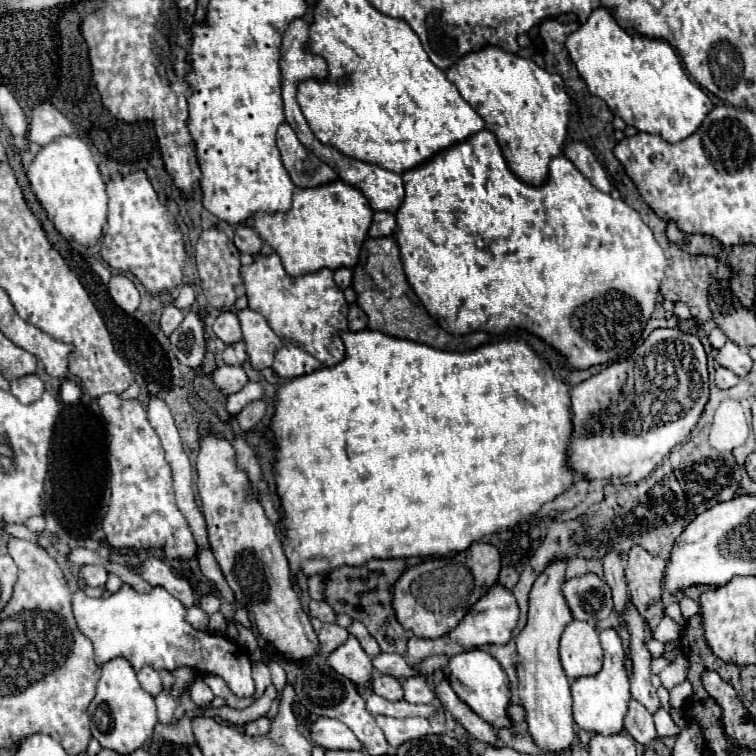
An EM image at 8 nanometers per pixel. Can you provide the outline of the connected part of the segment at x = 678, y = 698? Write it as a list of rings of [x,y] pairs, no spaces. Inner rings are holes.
[[[685,680],[685,682],[679,684],[679,686],[675,686],[675,688],[671,690],[671,706],[673,706],[673,708],[681,708],[691,692],[693,692],[693,688],[691,688],[691,682],[689,682],[689,680]]]

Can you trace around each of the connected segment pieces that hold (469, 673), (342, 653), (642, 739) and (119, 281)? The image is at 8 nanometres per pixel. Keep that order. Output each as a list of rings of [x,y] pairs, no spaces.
[[[467,650],[449,660],[445,666],[445,672],[451,676],[453,690],[457,696],[485,722],[489,722],[493,728],[511,728],[513,722],[507,714],[509,702],[511,702],[511,692],[509,692],[509,678],[505,670],[499,666],[499,662],[487,654],[485,650]]]
[[[349,636],[349,640],[343,646],[339,646],[335,652],[329,654],[329,666],[335,668],[335,672],[347,676],[357,686],[371,684],[373,664],[355,636]]]
[[[637,700],[629,702],[629,710],[625,716],[625,730],[639,742],[639,744],[649,744],[651,740],[657,738],[655,726],[653,726],[653,716],[639,704]]]
[[[115,274],[109,282],[109,294],[115,300],[115,304],[125,310],[127,314],[135,312],[141,304],[139,298],[139,290],[135,288],[135,284],[125,276],[125,274]]]

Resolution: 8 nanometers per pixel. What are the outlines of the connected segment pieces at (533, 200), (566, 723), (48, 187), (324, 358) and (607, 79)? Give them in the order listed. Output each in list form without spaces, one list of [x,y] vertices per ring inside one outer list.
[[[481,130],[473,136],[469,136],[463,142],[457,142],[441,152],[437,152],[433,158],[429,158],[425,164],[419,164],[403,174],[405,182],[405,200],[401,208],[397,210],[397,232],[395,240],[401,250],[405,276],[427,308],[427,312],[439,322],[443,330],[447,330],[453,336],[471,334],[471,332],[487,332],[487,334],[503,334],[505,330],[527,330],[533,336],[541,338],[545,344],[549,344],[563,360],[567,370],[587,370],[591,366],[617,362],[629,356],[629,352],[635,348],[637,340],[641,338],[641,332],[651,318],[655,310],[655,300],[659,294],[661,280],[665,276],[667,260],[663,254],[663,248],[657,244],[653,232],[649,226],[641,220],[639,212],[635,212],[631,206],[627,206],[623,200],[615,200],[605,192],[599,192],[565,156],[557,156],[549,164],[549,182],[543,186],[529,186],[515,178],[511,170],[507,168],[507,162],[501,154],[501,148],[495,140],[495,136],[489,130]]]
[[[553,560],[535,580],[529,594],[529,620],[523,632],[517,636],[517,676],[519,696],[527,710],[527,724],[533,740],[547,752],[559,754],[567,750],[575,740],[575,722],[571,716],[571,692],[569,680],[559,662],[559,638],[565,626],[573,620],[567,600],[561,592],[565,584],[565,560]]]
[[[77,134],[61,136],[43,146],[29,166],[27,178],[49,220],[67,240],[79,242],[83,246],[95,246],[99,242],[103,234],[101,230],[107,222],[109,198],[91,148]]]
[[[257,254],[251,266],[241,268],[241,276],[247,286],[249,308],[261,312],[283,342],[311,352],[311,356],[315,356],[323,366],[335,366],[345,358],[345,346],[339,332],[347,328],[349,306],[343,290],[333,280],[333,270],[321,268],[319,272],[305,276],[289,276],[277,254]]]
[[[597,8],[591,12],[587,22],[583,22],[565,42],[571,60],[575,62],[581,78],[585,80],[591,94],[603,98],[607,106],[625,120],[627,126],[635,126],[641,132],[657,134],[667,142],[681,142],[691,136],[705,116],[711,112],[713,102],[707,92],[697,84],[691,82],[683,70],[683,64],[675,50],[665,40],[653,40],[639,34],[627,34],[615,20],[609,8]]]

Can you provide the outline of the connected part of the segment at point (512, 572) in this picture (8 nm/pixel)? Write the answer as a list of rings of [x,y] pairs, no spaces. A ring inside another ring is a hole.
[[[511,566],[501,568],[501,576],[499,576],[499,584],[501,586],[505,586],[505,588],[511,590],[517,584],[517,580],[519,580],[519,574],[517,574],[515,568],[511,568]]]

